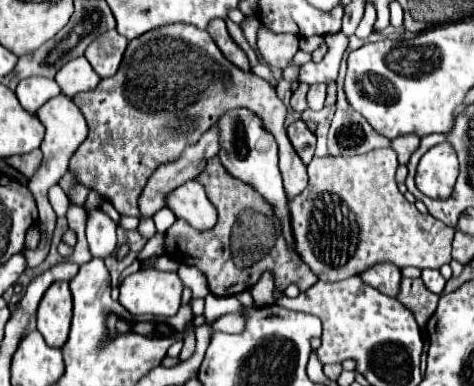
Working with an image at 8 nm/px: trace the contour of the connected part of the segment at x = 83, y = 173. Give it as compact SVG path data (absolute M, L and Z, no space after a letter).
M192 24L160 26L130 40L118 72L102 78L94 90L76 94L72 100L84 114L90 134L74 152L70 170L80 184L110 200L124 216L140 216L138 196L152 170L170 158L178 158L184 146L194 144L218 122L224 110L232 108L252 110L276 138L278 166L288 198L292 200L308 184L306 166L286 136L286 106L276 96L276 90L256 74L242 72L230 64L210 34Z

